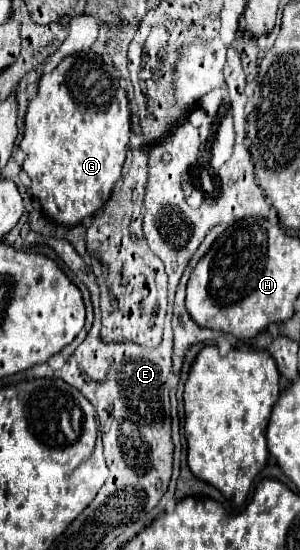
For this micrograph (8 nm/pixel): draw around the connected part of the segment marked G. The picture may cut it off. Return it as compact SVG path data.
M89 51L89 53L75 53L75 55L69 55L65 57L53 71L49 73L43 73L41 81L39 81L39 87L37 87L37 95L35 99L29 103L29 109L27 109L27 115L25 115L25 131L23 131L23 139L19 143L21 151L25 153L25 161L23 161L23 171L29 175L31 179L31 195L39 201L43 213L53 219L55 223L59 225L67 225L67 227L73 227L73 225L79 225L83 219L87 217L93 217L103 205L105 201L109 199L115 183L119 181L121 177L121 169L123 169L123 161L127 157L127 147L129 147L129 117L131 117L131 109L129 109L129 101L127 101L127 93L125 89L121 87L119 79L115 77L115 69L111 63L105 63L103 57L99 57L97 53Z

